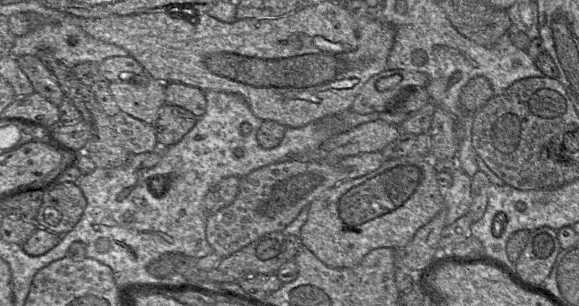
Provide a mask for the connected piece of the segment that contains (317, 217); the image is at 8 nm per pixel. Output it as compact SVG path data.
M415 155L386 160L379 169L340 182L315 199L300 230L300 241L328 267L353 267L374 249L404 248L418 229L444 208L445 190L437 183L430 157Z

